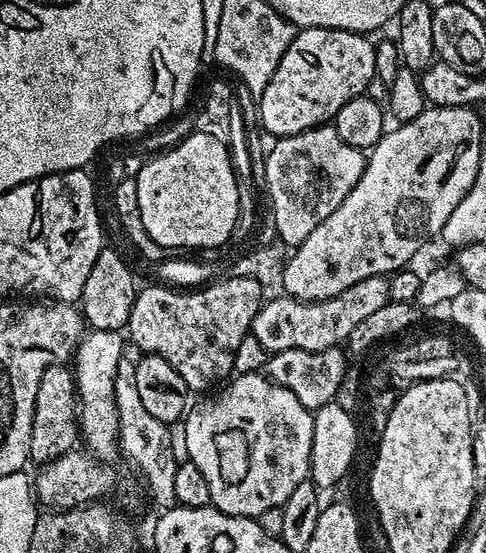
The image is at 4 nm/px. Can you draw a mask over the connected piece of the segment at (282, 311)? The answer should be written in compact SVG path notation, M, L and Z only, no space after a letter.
M382 275L366 277L366 281L358 281L358 285L350 285L350 289L342 289L342 293L317 303L307 303L295 299L292 295L280 293L261 302L252 322L250 334L258 337L258 341L262 341L262 345L266 345L270 353L282 349L321 351L340 347L348 335L354 333L354 329L358 329L362 321L366 321L366 317L382 309L382 305L386 305L389 301L388 279Z

